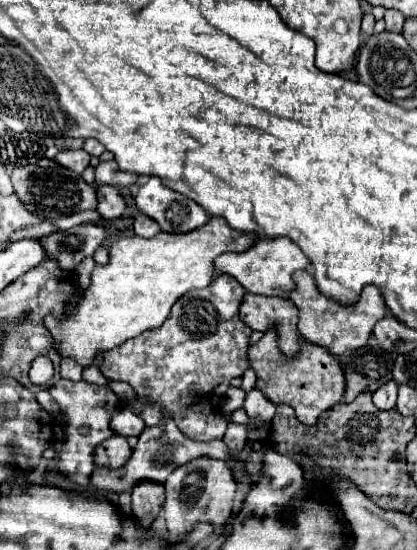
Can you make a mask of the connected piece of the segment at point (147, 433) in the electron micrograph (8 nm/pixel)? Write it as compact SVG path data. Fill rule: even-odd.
M163 417L155 427L145 427L145 431L139 435L139 443L133 449L131 459L127 461L127 465L123 465L121 469L95 469L91 475L91 483L97 491L109 491L109 493L123 493L133 489L137 483L143 481L151 481L151 483L165 483L165 479L169 477L169 471L173 471L173 467L181 467L185 463L189 463L189 459L197 459L199 455L211 457L211 459L223 459L227 461L227 447L223 441L193 441L189 437L185 437L175 421L171 417Z

